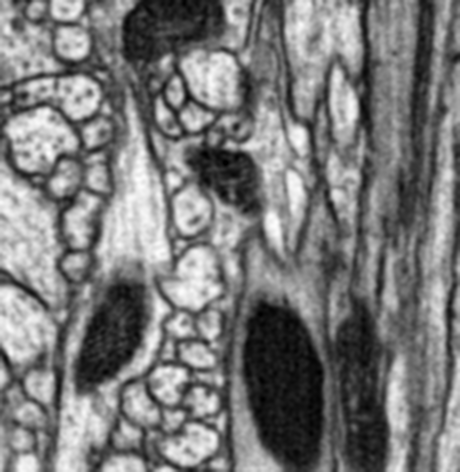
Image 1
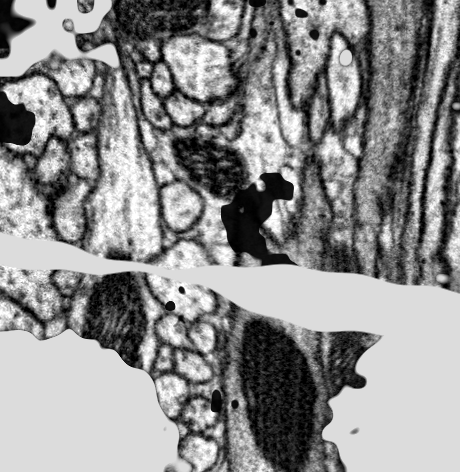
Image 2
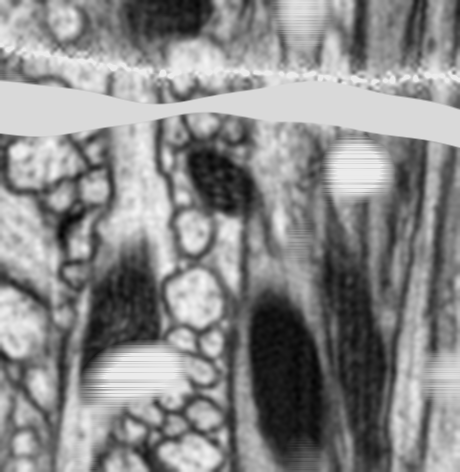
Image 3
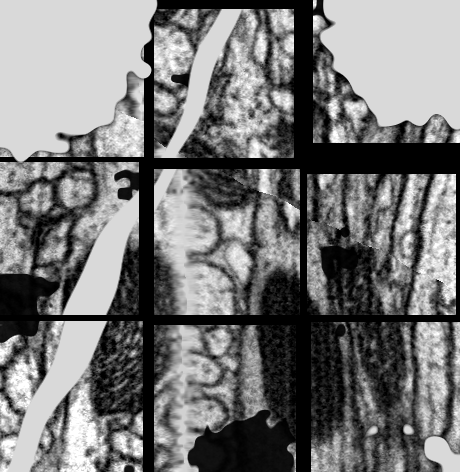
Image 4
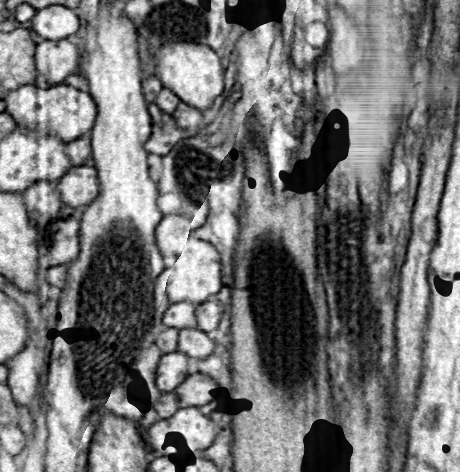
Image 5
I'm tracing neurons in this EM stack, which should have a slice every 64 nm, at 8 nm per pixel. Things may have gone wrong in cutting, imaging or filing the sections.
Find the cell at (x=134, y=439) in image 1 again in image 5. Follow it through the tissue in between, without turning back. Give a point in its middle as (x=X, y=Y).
(x=116, y=398)

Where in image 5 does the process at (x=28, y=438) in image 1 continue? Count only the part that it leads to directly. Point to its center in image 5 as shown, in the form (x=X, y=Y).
(x=12, y=438)

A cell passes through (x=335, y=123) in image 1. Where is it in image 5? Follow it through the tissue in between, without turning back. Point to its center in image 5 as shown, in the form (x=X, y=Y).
(x=346, y=44)

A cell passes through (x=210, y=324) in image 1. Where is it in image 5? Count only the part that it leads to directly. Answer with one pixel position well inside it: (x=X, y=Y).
(x=207, y=314)

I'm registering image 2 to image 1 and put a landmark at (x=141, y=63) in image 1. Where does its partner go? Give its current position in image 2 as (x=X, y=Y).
(x=130, y=48)

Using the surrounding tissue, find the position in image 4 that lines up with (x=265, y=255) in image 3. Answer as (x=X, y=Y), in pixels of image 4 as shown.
(x=277, y=251)

